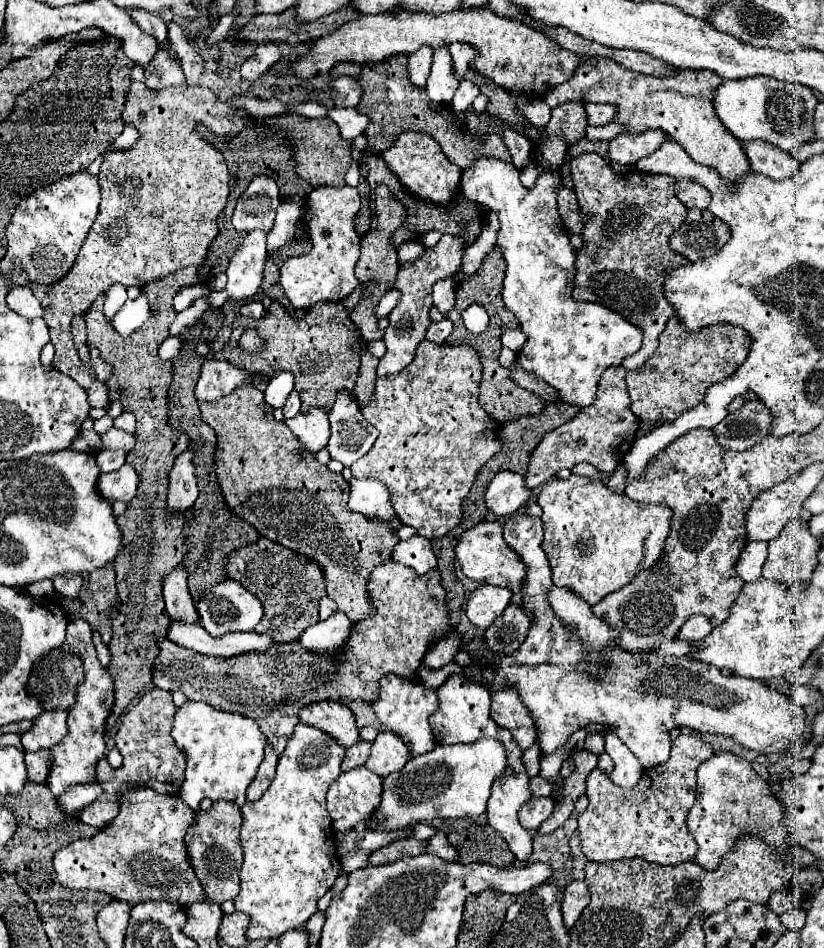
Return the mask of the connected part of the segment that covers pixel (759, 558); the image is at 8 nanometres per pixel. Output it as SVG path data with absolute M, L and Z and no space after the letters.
M749 542L743 552L741 558L735 566L737 574L743 578L743 582L753 582L761 578L761 566L767 558L767 544L765 542Z

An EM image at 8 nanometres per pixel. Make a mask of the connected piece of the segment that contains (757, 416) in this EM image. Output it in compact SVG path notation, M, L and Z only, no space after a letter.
M749 400L745 406L729 414L713 428L713 434L725 450L747 450L765 438L771 430L771 414L759 400Z

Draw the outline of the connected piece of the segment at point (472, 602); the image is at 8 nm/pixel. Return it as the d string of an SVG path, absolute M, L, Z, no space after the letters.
M479 586L477 590L471 592L469 600L467 600L467 618L487 630L491 626L491 622L495 622L503 610L507 608L507 604L511 602L511 590L509 588L499 588L499 586Z

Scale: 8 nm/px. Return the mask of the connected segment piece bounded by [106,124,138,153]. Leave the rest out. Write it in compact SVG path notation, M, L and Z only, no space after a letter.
M132 124L124 126L123 132L115 139L113 146L109 147L106 151L118 151L127 147L131 147L137 140L138 133Z

